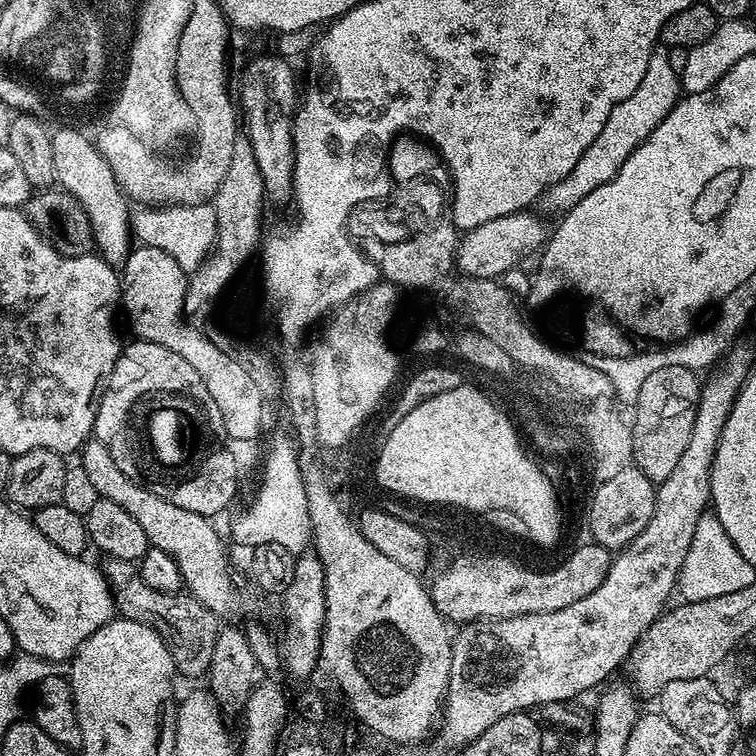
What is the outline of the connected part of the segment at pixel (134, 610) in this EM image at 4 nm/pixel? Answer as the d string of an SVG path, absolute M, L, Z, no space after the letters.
M110 556L103 562L102 571L116 600L117 613L125 620L142 622L156 631L166 642L166 650L170 650L170 658L181 677L203 677L210 666L210 654L214 654L218 617L190 594L160 593L146 586L139 567L131 560Z

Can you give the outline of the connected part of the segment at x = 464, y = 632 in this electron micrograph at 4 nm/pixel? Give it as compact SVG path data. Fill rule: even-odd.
M736 346L723 357L722 366L711 373L713 376L703 381L690 442L687 443L678 466L674 466L670 473L670 478L666 478L657 487L654 514L650 522L646 522L646 530L642 530L638 538L631 540L625 548L613 555L606 578L602 586L594 590L594 594L586 594L586 598L581 598L563 610L550 610L546 614L522 614L491 622L473 622L461 627L457 631L460 633L455 633L448 691L444 694L442 727L439 729L440 740L446 747L453 750L463 748L468 741L477 740L483 732L490 730L490 726L494 726L498 718L506 718L506 714L526 712L546 702L575 701L582 697L580 695L583 692L596 687L599 689L609 679L607 676L619 664L621 667L627 661L632 647L660 617L660 613L665 611L672 592L674 596L677 591L682 562L686 562L686 550L690 550L690 541L694 538L694 526L698 526L698 518L710 508L712 467L724 423L726 418L730 418L730 410L740 393L740 387L753 368L751 350Z

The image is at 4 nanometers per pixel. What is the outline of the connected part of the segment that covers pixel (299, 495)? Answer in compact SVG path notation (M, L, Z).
M291 439L276 440L268 452L268 465L264 468L264 481L256 492L256 501L249 512L240 512L232 520L232 536L248 550L263 544L286 546L286 550L300 554L312 539L310 513L306 491L299 473L297 445Z

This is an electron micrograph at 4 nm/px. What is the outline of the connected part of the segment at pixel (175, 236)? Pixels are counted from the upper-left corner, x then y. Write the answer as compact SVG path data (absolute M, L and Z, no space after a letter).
M211 203L198 206L140 206L131 213L130 219L132 235L143 247L157 248L170 254L170 258L174 258L186 274L191 274L206 259L215 242L215 210Z

